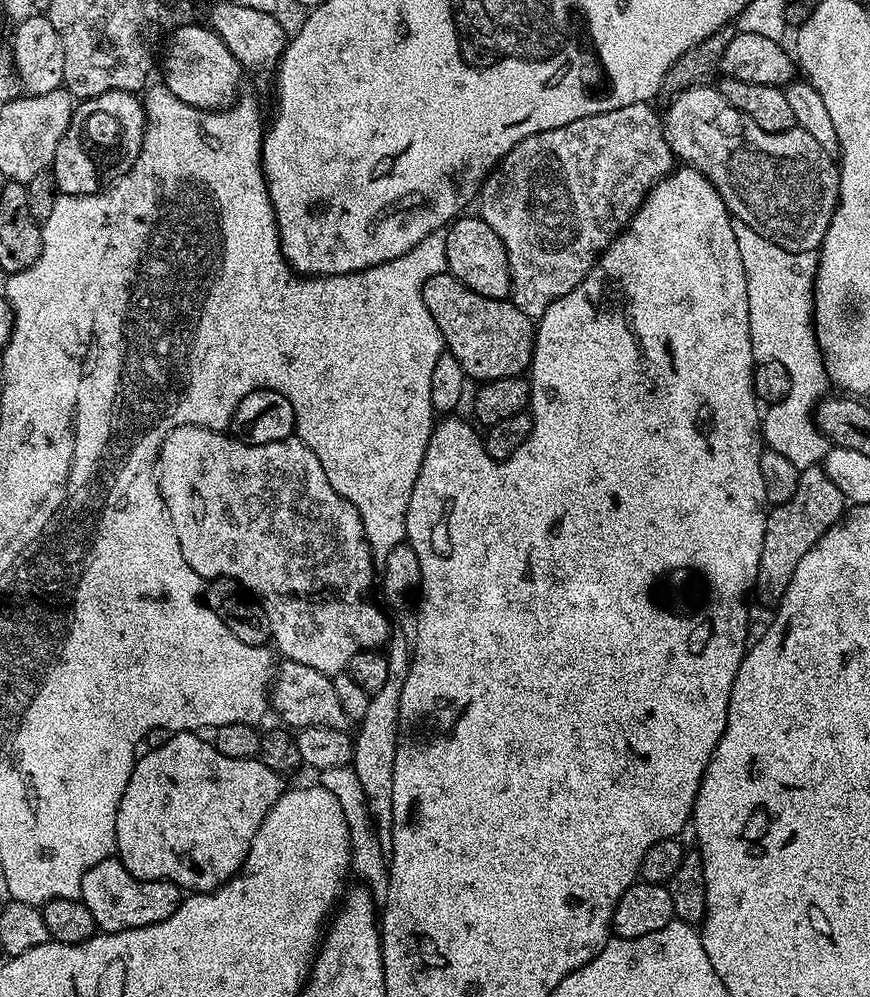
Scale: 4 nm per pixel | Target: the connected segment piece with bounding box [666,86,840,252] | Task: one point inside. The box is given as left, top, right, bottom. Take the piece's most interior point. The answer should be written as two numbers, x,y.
783,185

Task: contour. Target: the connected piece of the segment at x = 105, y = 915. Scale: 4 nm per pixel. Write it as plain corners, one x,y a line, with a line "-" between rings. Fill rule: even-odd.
109,858
90,866
82,878
80,900
93,915
100,932
121,932
131,928
141,928
162,922
178,910
182,899
182,890
169,880
139,880
126,870
118,858

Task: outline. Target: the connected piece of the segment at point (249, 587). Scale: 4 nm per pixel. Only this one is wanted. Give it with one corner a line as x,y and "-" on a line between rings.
178,426
170,430
170,434
162,442
160,457
156,463
156,481
164,499
166,510
170,514
170,522
174,526
174,534
178,534
178,546
182,546
182,558
190,562
190,570
200,576
201,581
211,582
221,578
238,581
266,610
266,618
270,618
272,634
271,643
276,643
275,651
283,659
302,662
302,666
314,666
322,674
334,677
343,673
348,667
350,658
359,652
380,650
387,645
390,623
384,612
372,601
372,560
374,553
368,545
368,539
362,526
362,518
356,507
334,486
330,486
330,478
326,478
326,470
322,470
322,462
299,438
289,438
270,442
269,444
244,444
235,436
224,430
203,428
202,426

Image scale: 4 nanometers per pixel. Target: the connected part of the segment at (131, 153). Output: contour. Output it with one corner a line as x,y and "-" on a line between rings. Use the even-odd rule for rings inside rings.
108,92
81,99
75,105
66,134
62,134
62,142
58,142
58,150
54,150
50,171
56,179
57,193
65,196
89,196
104,191
109,184
129,172
142,150
145,123
144,102
139,95
130,92

